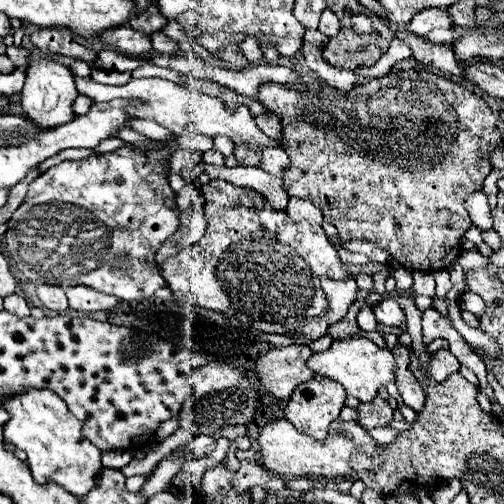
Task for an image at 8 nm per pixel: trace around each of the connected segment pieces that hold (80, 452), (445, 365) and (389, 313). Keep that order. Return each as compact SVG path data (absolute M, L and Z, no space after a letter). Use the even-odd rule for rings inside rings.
M47 390L23 392L23 396L3 400L1 406L11 414L11 420L3 428L5 442L13 444L15 448L27 454L29 470L39 484L53 480L55 484L59 484L77 498L85 498L95 488L95 480L103 470L99 448L95 448L81 434L83 422L67 410L63 400L55 396L55 392Z
M441 348L439 352L435 352L433 356L431 356L431 364L429 364L429 368L427 368L427 374L431 376L431 380L433 382L443 382L447 376L451 376L453 372L457 372L459 370L459 360L449 352L449 350L445 350L445 348Z
M385 298L385 300L381 300L375 308L373 308L373 312L375 312L375 318L377 318L377 322L379 324L389 324L389 326L395 326L395 328L399 328L399 326L403 326L403 322L405 322L405 312L403 312L403 308L399 306L399 302L395 300L395 298Z

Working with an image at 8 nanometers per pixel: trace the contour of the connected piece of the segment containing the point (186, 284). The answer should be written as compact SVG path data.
M211 180L209 184L203 184L201 194L205 196L205 236L197 244L187 246L161 264L161 276L177 300L185 300L189 310L199 306L223 312L255 330L275 334L295 332L301 320L319 316L327 310L327 300L323 298L319 280L323 276L341 280L349 274L345 272L337 250L329 244L321 225L297 224L287 212L275 212L265 200L259 200L261 204L257 204L255 192L239 188L227 180Z

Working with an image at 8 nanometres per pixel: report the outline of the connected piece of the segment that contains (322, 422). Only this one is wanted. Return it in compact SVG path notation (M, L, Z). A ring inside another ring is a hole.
M315 376L303 384L299 384L297 392L291 394L287 406L285 406L285 418L303 434L315 438L317 442L323 442L329 434L329 424L339 418L341 408L345 406L345 388L335 382L321 376Z

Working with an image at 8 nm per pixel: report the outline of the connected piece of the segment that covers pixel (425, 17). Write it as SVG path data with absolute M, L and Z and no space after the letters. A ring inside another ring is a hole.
M425 8L423 12L415 14L413 20L407 24L407 30L417 34L417 36L425 36L433 28L453 28L453 20L447 14L447 10L443 10L443 8Z

